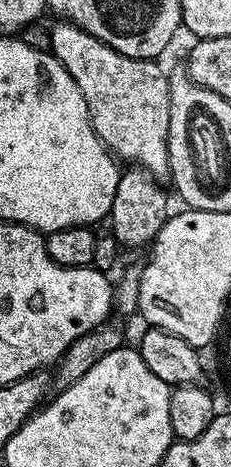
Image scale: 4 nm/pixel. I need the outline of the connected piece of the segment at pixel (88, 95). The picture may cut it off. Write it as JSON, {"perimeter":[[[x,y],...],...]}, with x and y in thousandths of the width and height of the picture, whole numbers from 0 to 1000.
{"perimeter":[[[303,47],[242,49],[242,60],[221,69],[221,96],[212,109],[242,120],[299,150],[299,167],[333,176],[333,193],[351,193],[351,210],[368,210],[368,227],[385,244],[385,261],[446,306],[463,323],[502,345],[550,355],[597,355],[675,385],[706,390],[736,379],[740,358],[723,336],[723,298],[732,296],[732,193],[740,173],[727,156],[706,156],[706,146],[671,128],[597,128],[558,124],[541,116],[506,116],[455,90],[403,81],[368,64]]]}

